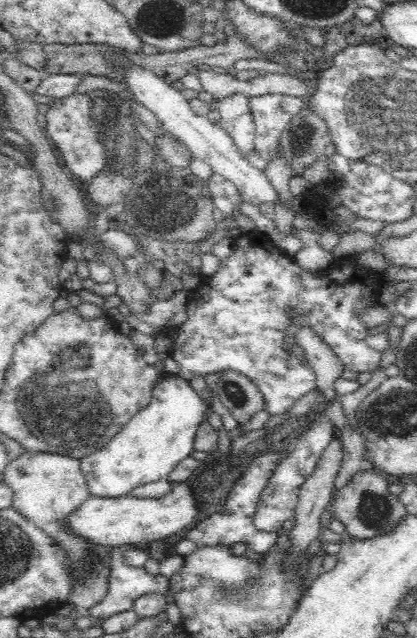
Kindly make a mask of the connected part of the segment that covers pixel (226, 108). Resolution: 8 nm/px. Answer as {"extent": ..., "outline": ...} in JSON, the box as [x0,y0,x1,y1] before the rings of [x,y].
{"extent":[214,93,255,158],"outline":[[[233,93],[220,99],[214,105],[219,111],[219,125],[229,133],[236,148],[246,158],[255,147],[255,123],[249,109],[250,96]]]}

